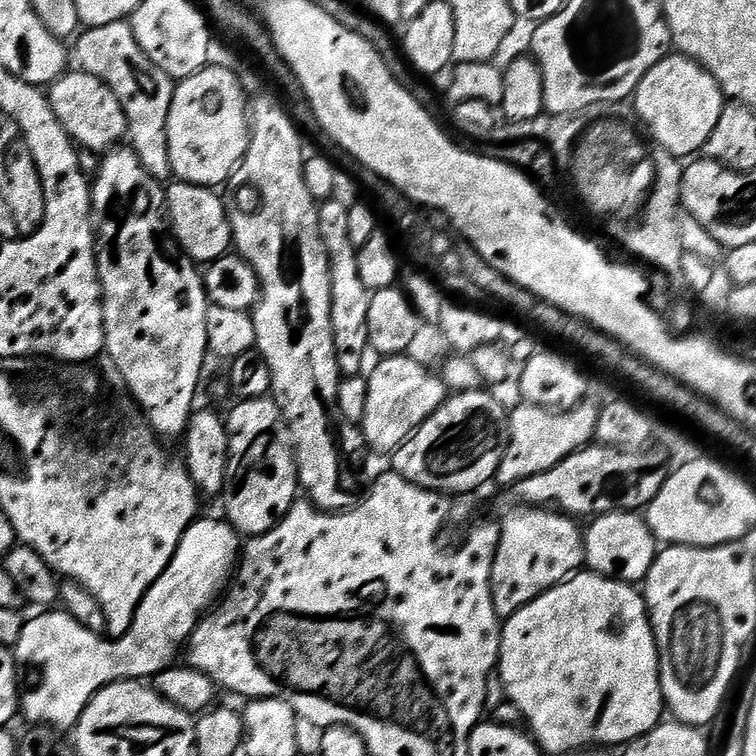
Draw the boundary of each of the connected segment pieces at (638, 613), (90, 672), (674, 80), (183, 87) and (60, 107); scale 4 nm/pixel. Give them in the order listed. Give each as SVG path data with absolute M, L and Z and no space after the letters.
M581 570L576 575L569 576L567 580L554 586L549 592L543 592L503 621L498 680L499 676L504 683L504 692L508 695L505 697L511 704L518 706L518 710L522 710L531 735L545 753L572 752L575 748L584 750L589 746L609 746L608 744L627 746L658 727L666 716L664 691L660 685L660 652L656 649L656 635L652 633L650 610L646 606L641 589L623 580L614 580L611 576L600 576L591 570Z
M196 519L186 530L186 534L182 534L174 558L142 598L134 622L124 636L109 638L107 635L92 632L63 610L41 611L36 614L40 616L34 617L33 620L31 617L25 623L22 638L18 638L14 651L16 663L22 669L22 716L29 720L29 725L57 730L75 729L81 714L94 698L94 694L98 694L98 690L119 680L147 681L177 663L176 655L179 652L181 655L182 649L192 639L193 630L229 587L242 552L242 537L227 519L204 519Z
M679 54L665 56L642 78L634 93L635 100L641 122L665 148L663 151L681 158L695 157L703 149L710 134L714 134L714 126L718 126L726 103L724 91L713 76L695 60Z
M215 64L176 84L166 126L172 176L213 190L227 185L252 141L250 100L244 97L244 84L230 69Z
M79 70L65 71L63 76L52 81L46 95L58 122L80 148L104 154L127 137L128 123L122 102L118 102L118 98L114 98L114 90L94 78L94 74Z

